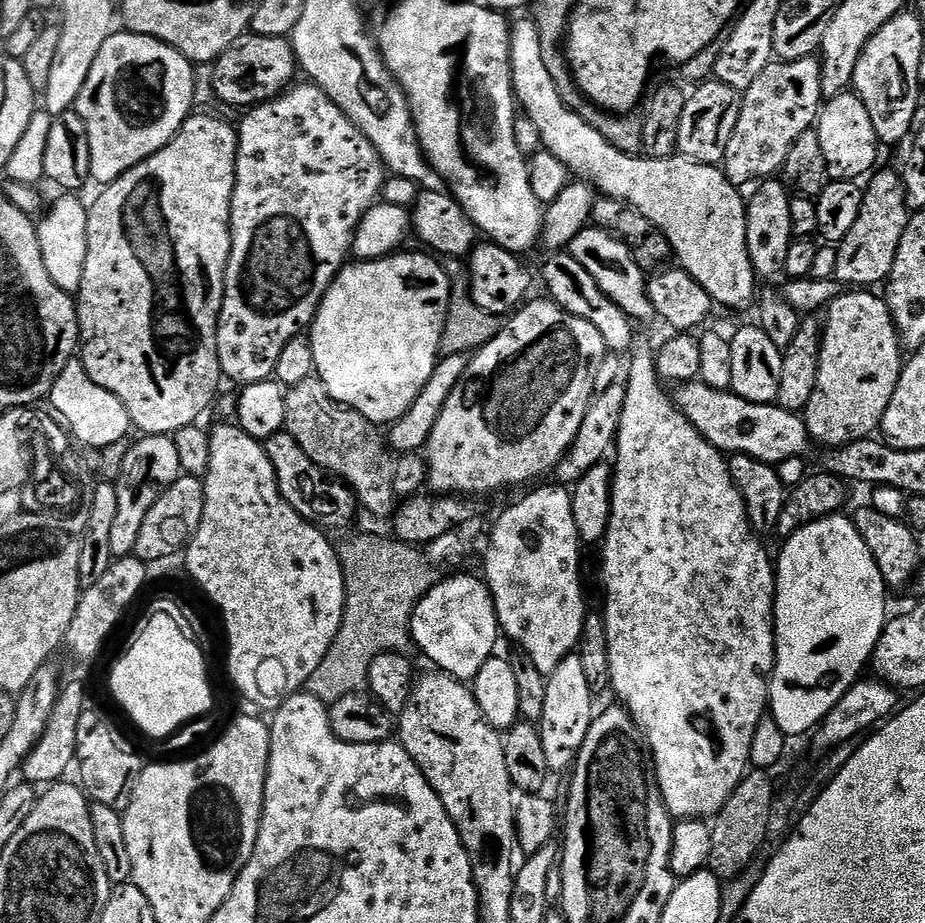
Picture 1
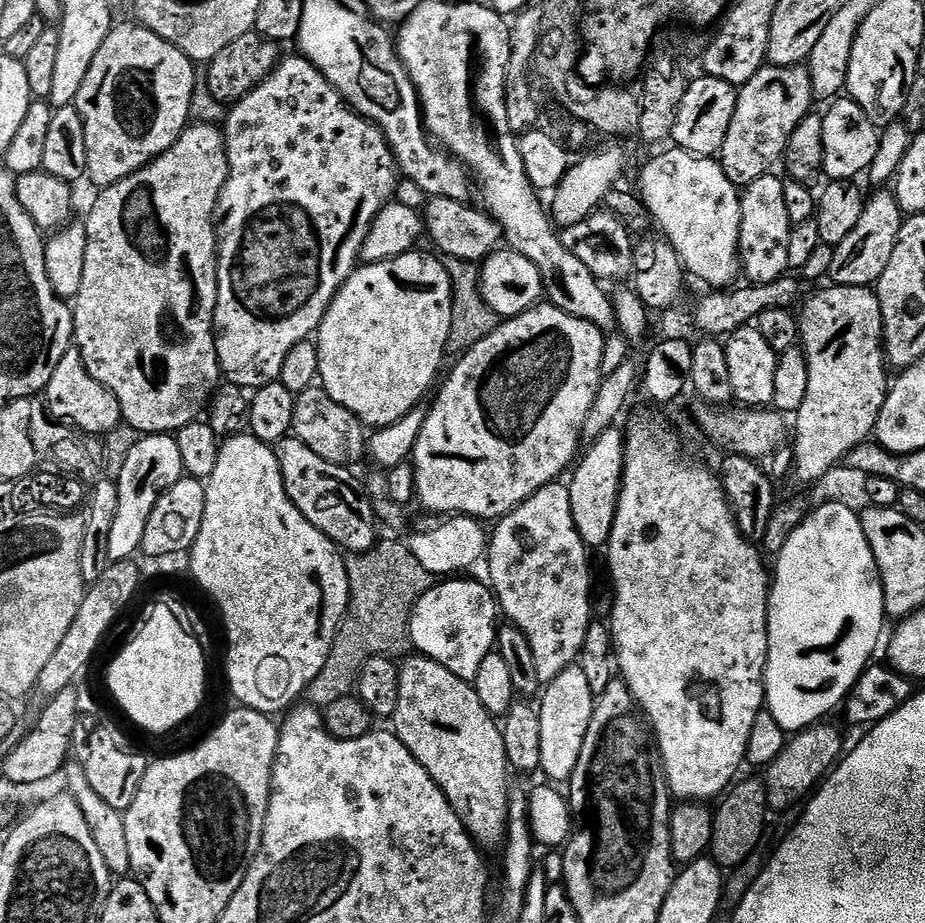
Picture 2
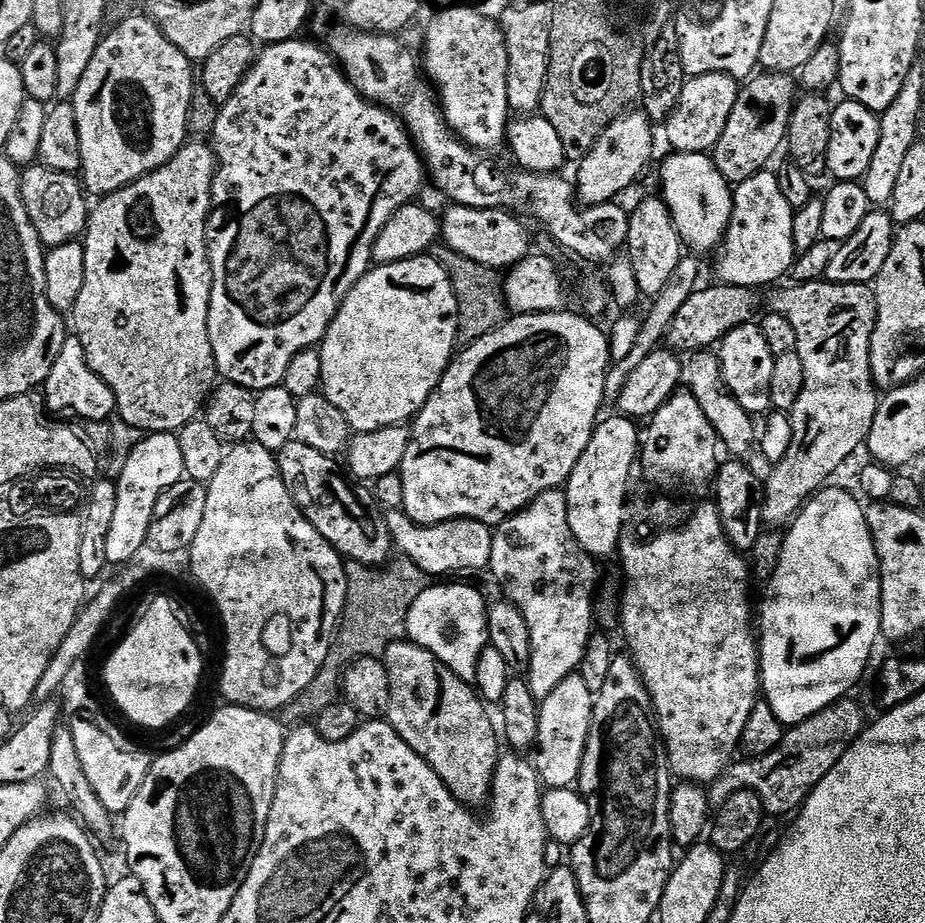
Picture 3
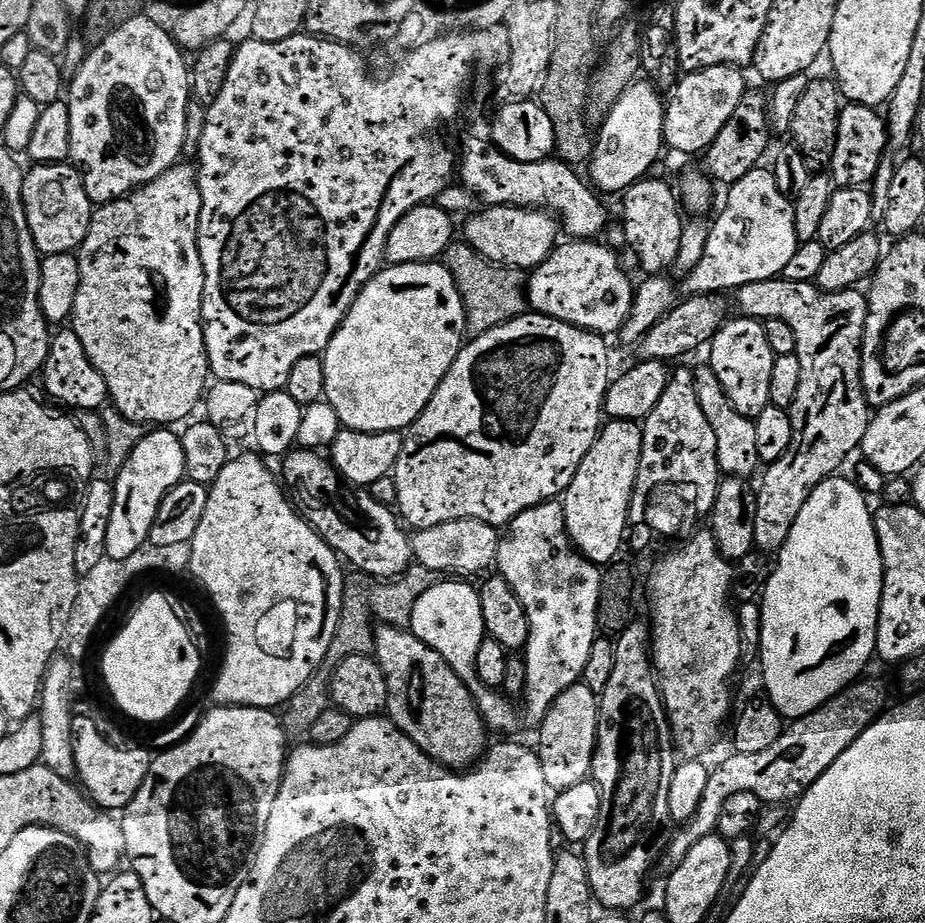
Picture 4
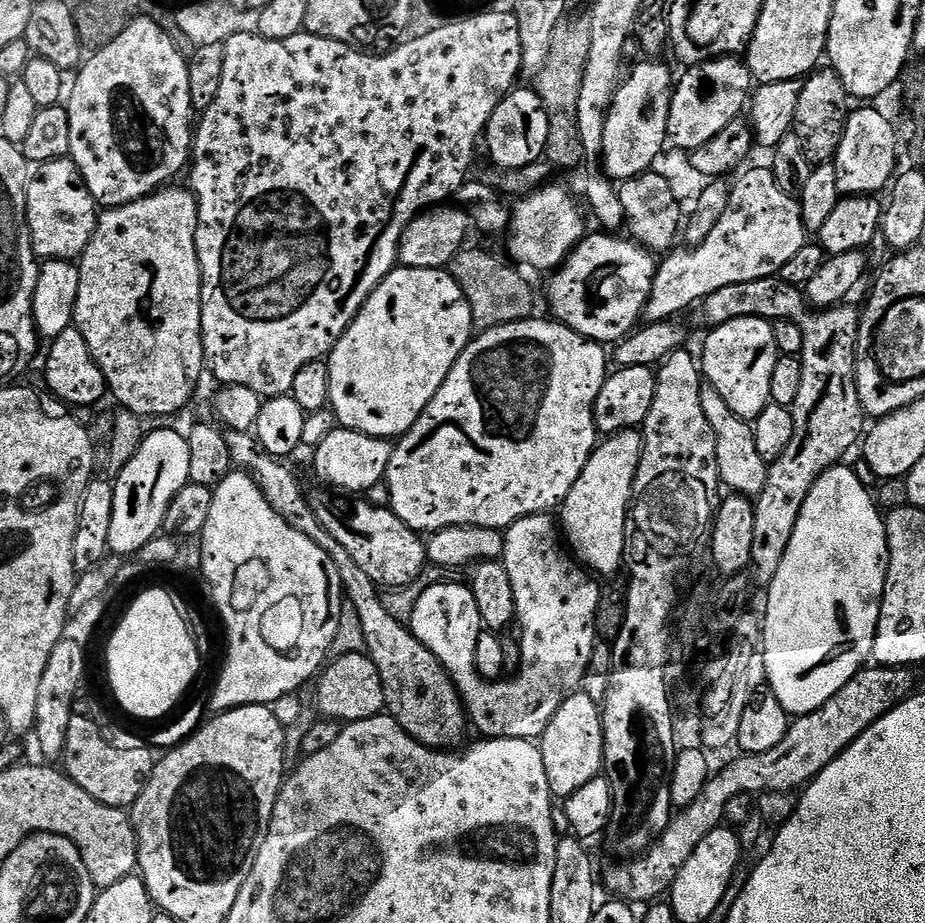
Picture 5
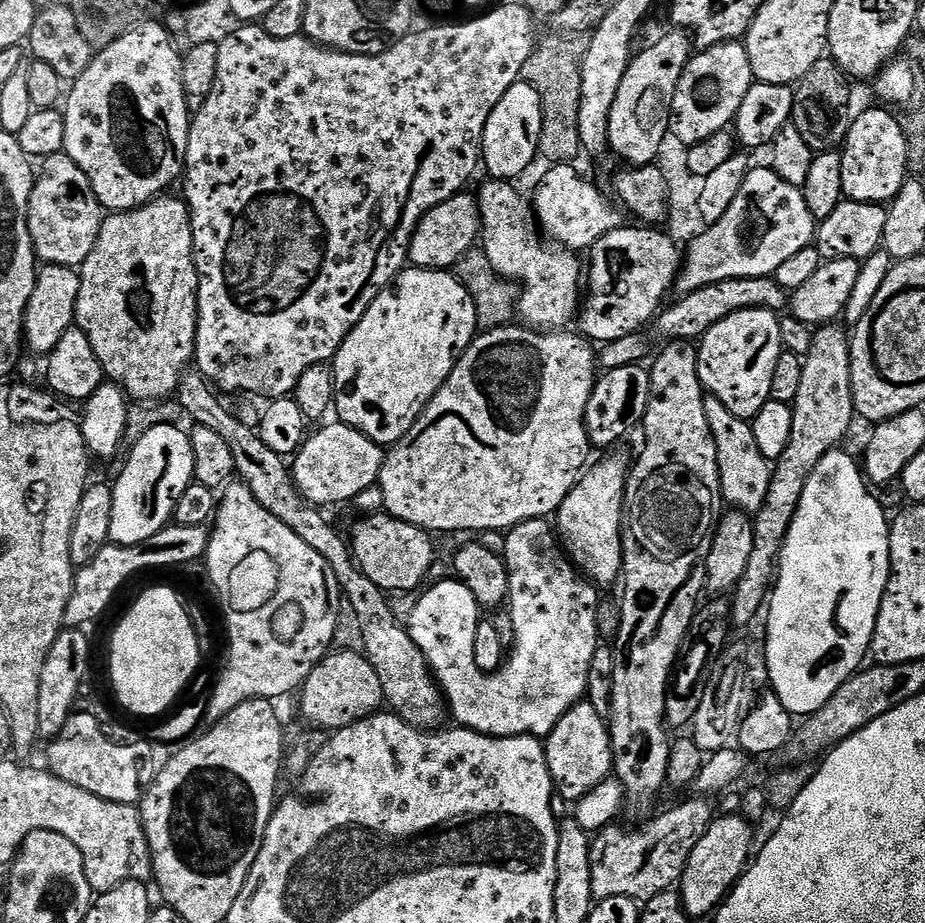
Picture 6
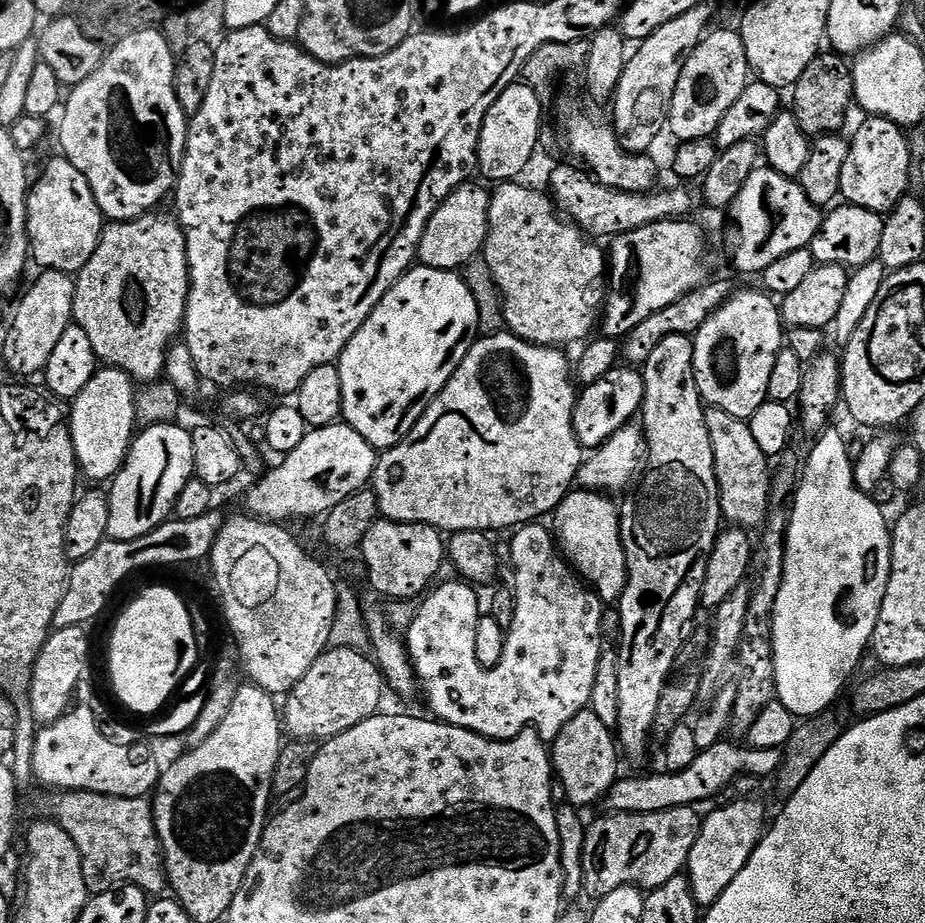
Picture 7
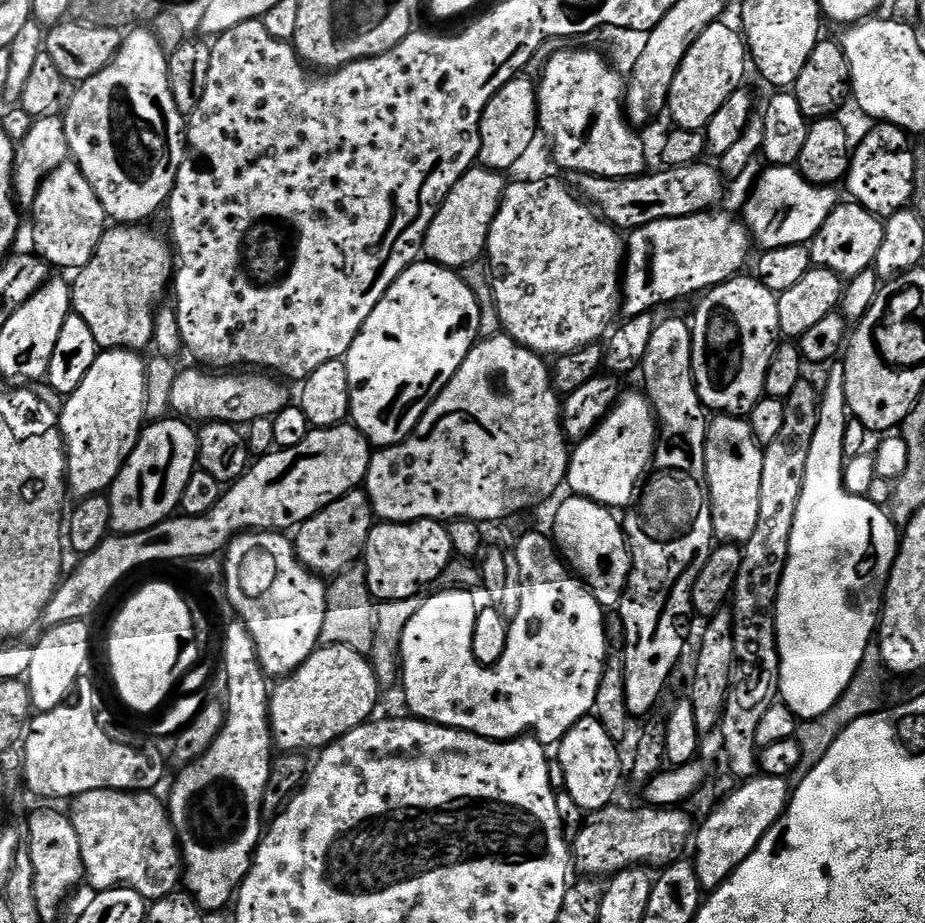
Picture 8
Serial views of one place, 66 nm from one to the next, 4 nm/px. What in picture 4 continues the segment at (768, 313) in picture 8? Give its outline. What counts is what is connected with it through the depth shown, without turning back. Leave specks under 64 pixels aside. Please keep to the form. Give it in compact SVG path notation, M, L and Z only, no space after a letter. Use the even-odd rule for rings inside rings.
M732 318L722 325L710 345L712 360L710 366L726 390L726 398L738 410L738 414L755 418L762 410L770 407L770 370L774 370L776 356L766 342L766 330L763 323L747 318Z

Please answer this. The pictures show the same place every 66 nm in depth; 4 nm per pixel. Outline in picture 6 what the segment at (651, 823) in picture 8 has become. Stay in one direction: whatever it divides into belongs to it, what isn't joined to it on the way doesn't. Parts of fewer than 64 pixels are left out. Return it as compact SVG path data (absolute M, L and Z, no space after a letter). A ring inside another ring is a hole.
M696 799L700 800L684 800L666 809L661 816L646 821L641 828L632 828L627 832L619 828L619 823L613 822L595 833L589 850L593 901L630 898L643 902L668 888L676 888L694 846L702 842L702 834L706 834L714 819L714 808L712 812L711 806L704 801L707 799Z

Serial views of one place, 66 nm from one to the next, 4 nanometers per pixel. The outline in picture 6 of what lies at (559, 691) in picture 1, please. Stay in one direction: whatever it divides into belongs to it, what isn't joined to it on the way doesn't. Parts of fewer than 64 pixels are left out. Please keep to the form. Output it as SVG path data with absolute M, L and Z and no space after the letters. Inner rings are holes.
M581 702L575 704L570 710L566 710L566 714L562 714L552 733L543 741L543 746L555 791L560 792L562 798L569 802L580 800L590 790L594 790L598 782L613 775L612 735L608 732L605 717L598 710L594 710L592 704Z

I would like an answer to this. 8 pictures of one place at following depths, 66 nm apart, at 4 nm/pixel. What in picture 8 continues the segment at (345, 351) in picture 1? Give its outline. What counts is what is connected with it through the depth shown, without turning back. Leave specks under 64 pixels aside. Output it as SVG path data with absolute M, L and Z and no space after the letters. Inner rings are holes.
M431 262L407 268L397 278L392 291L374 306L346 357L350 374L350 420L368 439L369 445L381 449L402 443L418 426L422 414L426 414L450 378L454 378L479 336L480 307L459 271Z

